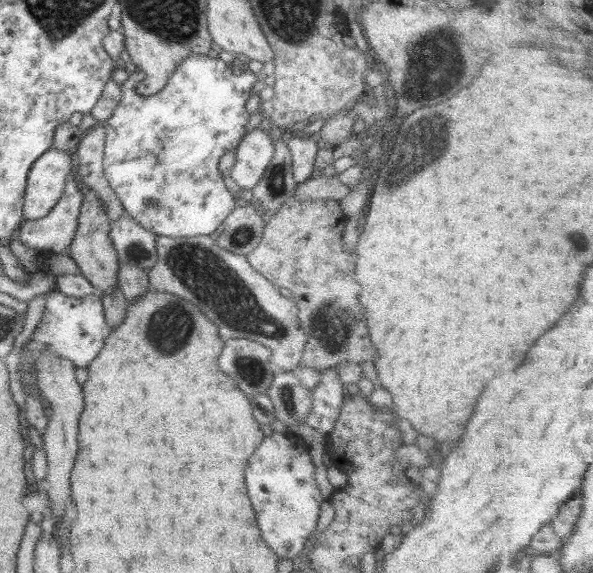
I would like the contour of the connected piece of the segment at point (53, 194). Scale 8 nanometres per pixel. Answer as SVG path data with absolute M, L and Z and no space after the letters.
M50 148L32 164L24 192L26 220L40 219L50 213L64 193L73 162L67 152Z

